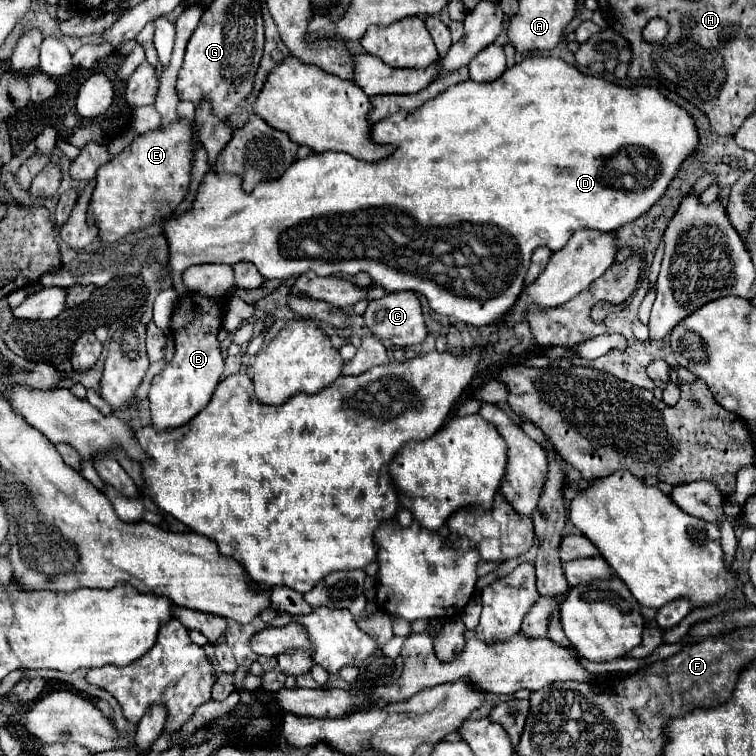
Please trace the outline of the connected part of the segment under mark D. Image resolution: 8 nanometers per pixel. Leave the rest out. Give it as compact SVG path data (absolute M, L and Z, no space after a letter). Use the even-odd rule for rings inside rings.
M527 57L515 67L507 69L503 77L491 83L475 83L467 79L447 89L447 93L441 93L439 97L435 97L435 101L427 101L427 105L423 105L415 113L395 113L387 117L385 121L373 125L371 133L373 133L373 139L377 139L379 143L391 143L397 147L397 151L377 163L367 163L343 152L327 151L319 155L309 155L305 159L297 159L295 165L287 169L285 177L275 179L275 181L263 181L263 185L257 185L253 193L245 193L241 189L239 177L217 175L215 171L207 173L198 189L193 209L183 213L181 217L171 217L165 225L167 241L171 241L169 263L173 267L173 283L175 283L173 287L177 289L177 293L189 291L181 283L181 273L187 267L197 265L197 263L235 265L239 261L251 261L255 263L255 267L265 279L289 279L289 277L305 275L307 271L313 271L321 277L343 273L343 271L347 275L367 271L373 283L385 287L387 291L423 293L431 309L439 315L455 317L457 321L471 323L475 327L493 325L513 307L513 301L517 301L523 289L523 279L529 269L533 249L543 247L543 245L549 249L561 249L577 229L597 229L601 233L613 233L633 223L635 219L645 215L665 195L669 183L673 181L673 177L677 175L685 159L691 157L691 153L695 153L699 145L699 133L697 133L693 115L687 109L679 107L675 101L663 97L659 89L651 85L623 87L623 85L609 83L601 77L583 75L581 71L577 71L575 67L567 65L563 59L557 59L557 57ZM637 155L643 155L641 159L647 159L645 169L641 167L641 159Z

